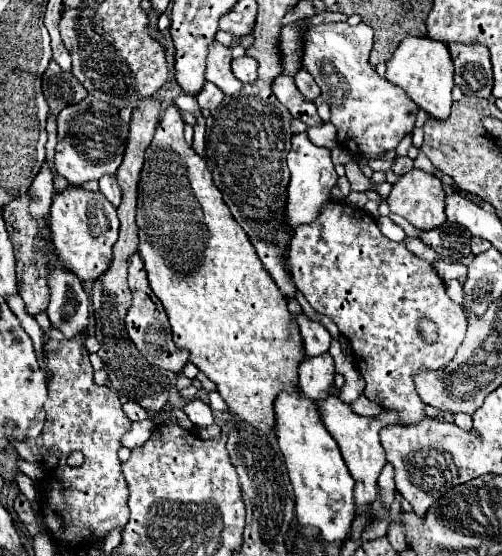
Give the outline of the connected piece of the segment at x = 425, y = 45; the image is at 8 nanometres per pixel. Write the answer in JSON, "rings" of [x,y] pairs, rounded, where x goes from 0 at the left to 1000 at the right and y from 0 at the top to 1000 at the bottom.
{"rings":[[[849,65],[805,68],[781,104],[773,108],[769,144],[797,155],[837,194],[845,194],[865,212],[892,212],[900,194],[900,155],[904,155],[904,119],[892,83],[876,72]]]}

